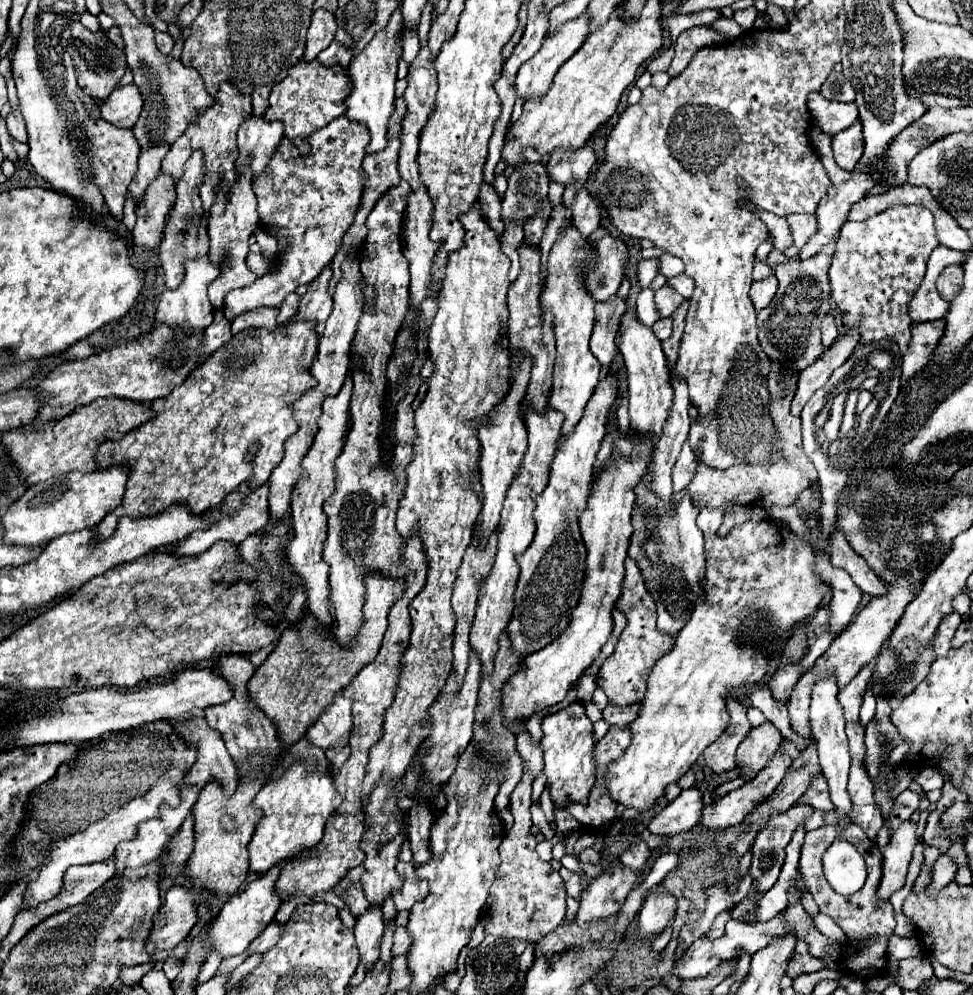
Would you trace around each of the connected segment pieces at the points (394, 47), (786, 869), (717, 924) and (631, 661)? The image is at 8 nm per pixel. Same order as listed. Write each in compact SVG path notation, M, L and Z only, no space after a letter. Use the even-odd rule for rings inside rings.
M396 10L392 14L392 20L388 26L372 38L368 48L356 56L354 62L348 66L348 76L350 76L350 94L346 96L346 112L344 116L352 122L364 124L370 130L370 144L366 146L366 154L374 154L386 148L388 144L388 120L394 114L394 82L396 82L396 70L398 70L398 60L402 56L402 46L398 44L398 34L402 28L402 16Z
M800 826L800 830L790 840L790 844L786 848L786 860L784 860L782 872L780 872L776 884L758 900L754 922L756 920L758 922L766 922L772 916L780 914L788 906L788 888L792 886L796 870L798 870L798 858L800 858L800 846L804 842L804 834L806 834L804 826Z
M721 912L715 918L710 930L705 935L713 940L722 937L725 933L725 923L731 919L731 912Z
M630 558L626 560L626 578L622 584L622 598L616 602L616 608L620 608L626 614L628 626L624 628L614 654L610 658L606 658L606 662L602 664L602 668L598 672L598 686L604 688L604 692L612 704L632 704L632 702L638 702L644 698L646 680L648 680L656 660L672 650L676 638L672 634L664 634L656 628L654 600L652 600L652 596L648 596L640 570L634 564L634 560L630 560Z

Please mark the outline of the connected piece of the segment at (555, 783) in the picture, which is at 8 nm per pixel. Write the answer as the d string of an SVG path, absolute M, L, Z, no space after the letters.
M572 702L568 708L554 712L550 716L544 716L542 720L542 748L544 748L544 772L546 772L546 786L550 788L550 796L552 802L556 806L566 806L570 802L580 802L580 804L588 804L588 796L590 790L594 786L596 780L596 758L594 758L594 736L592 736L592 722L584 712L584 704L582 702Z

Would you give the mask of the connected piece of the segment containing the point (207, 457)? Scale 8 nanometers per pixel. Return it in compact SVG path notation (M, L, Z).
M290 322L290 324L282 326L282 328L276 328L274 332L268 332L268 330L264 330L264 328L244 330L244 332L236 334L228 344L224 344L222 348L218 348L214 354L210 354L194 372L190 372L190 376L184 380L184 384L180 384L180 386L174 388L172 394L168 394L168 396L164 396L164 398L156 398L156 400L150 404L150 408L156 412L154 418L150 418L148 422L144 422L144 424L140 424L138 428L130 430L130 432L124 434L124 438L118 440L118 442L104 442L104 444L98 448L96 456L94 456L98 468L108 468L108 466L114 466L114 464L126 464L126 466L130 468L130 470L128 470L130 476L128 476L128 484L126 484L124 502L122 502L120 506L116 506L112 512L108 512L108 514L100 520L100 524L94 528L96 534L98 534L96 540L104 540L104 538L112 536L112 532L116 530L118 520L120 520L122 516L128 516L128 518L134 518L134 520L136 520L136 518L148 518L148 516L156 516L156 514L164 512L164 510L170 508L172 504L188 504L188 508L190 508L192 514L204 514L204 512L210 510L210 508L216 508L216 510L218 510L218 508L224 504L224 498L226 498L230 492L236 492L236 490L238 490L242 484L246 484L246 482L248 482L250 492L254 492L256 488L260 488L260 486L268 480L268 476L272 474L272 470L280 464L280 460L282 460L282 456L284 456L284 442L298 430L298 424L296 424L296 420L294 420L294 416L292 416L292 406L294 406L294 402L300 400L302 394L304 394L306 390L310 390L310 388L316 386L316 380L314 380L314 376L310 374L312 356L316 354L316 348L318 348L318 334L316 334L316 324L312 324L312 322L294 322L294 324Z

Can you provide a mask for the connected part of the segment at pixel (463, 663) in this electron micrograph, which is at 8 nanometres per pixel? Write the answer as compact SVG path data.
M492 534L488 538L488 544L484 546L484 550L476 550L476 538L472 540L472 544L468 546L464 560L460 564L460 572L454 584L454 596L452 596L452 608L456 614L456 628L454 628L454 670L458 674L458 680L464 678L466 666L468 666L468 654L470 654L470 644L468 644L468 632L474 620L474 610L476 610L476 598L478 598L478 584L488 576L490 568L492 568L492 558L496 554L496 534Z

